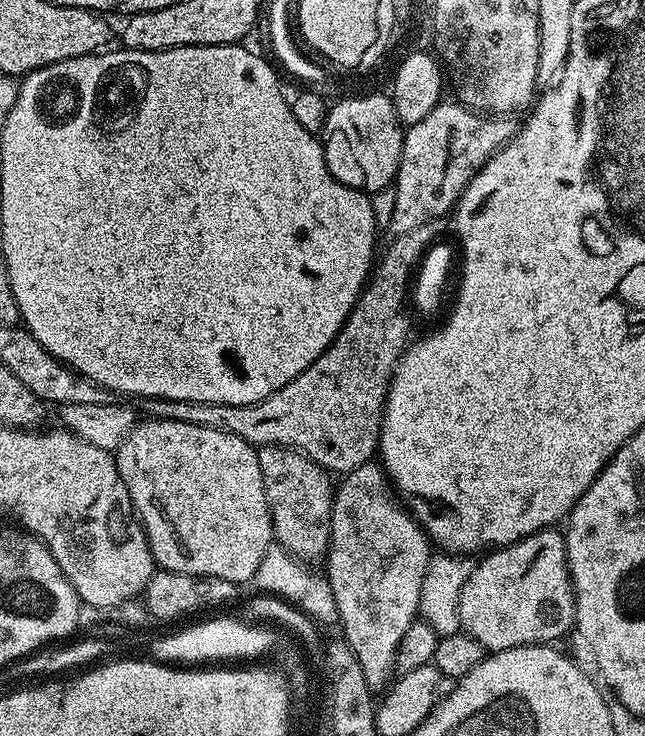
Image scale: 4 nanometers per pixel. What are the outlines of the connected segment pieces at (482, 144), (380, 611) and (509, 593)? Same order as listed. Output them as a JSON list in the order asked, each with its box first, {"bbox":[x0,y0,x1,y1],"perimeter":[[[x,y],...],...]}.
[{"bbox":[388,102,518,236],"perimeter":[[[441,102],[437,104],[434,110],[430,110],[430,114],[426,114],[426,118],[422,118],[422,122],[414,122],[413,124],[407,125],[406,131],[404,133],[404,145],[402,146],[402,154],[400,155],[400,165],[396,171],[396,179],[394,181],[394,189],[396,188],[396,193],[392,196],[392,221],[389,222],[388,228],[389,233],[392,236],[401,236],[402,234],[410,234],[410,230],[416,229],[417,226],[422,226],[426,222],[431,220],[438,220],[447,217],[449,213],[453,211],[456,207],[456,201],[459,200],[460,195],[466,190],[466,186],[474,178],[474,174],[479,168],[482,167],[484,163],[494,153],[500,151],[513,136],[516,135],[518,128],[514,123],[511,124],[511,119],[505,118],[500,114],[481,114],[478,112],[473,112],[471,108],[464,107],[463,104],[459,102],[451,102],[452,104],[447,104],[447,102]]]},{"bbox":[326,464,434,694],"perimeter":[[[363,464],[341,480],[334,488],[326,577],[337,603],[339,627],[344,627],[342,638],[354,650],[368,687],[380,694],[394,679],[402,636],[418,618],[419,595],[434,548],[424,527],[394,495],[383,464]]]},{"bbox":[458,527,576,653],"perimeter":[[[555,527],[544,528],[505,548],[489,551],[481,564],[477,563],[462,586],[458,601],[460,627],[489,653],[505,652],[527,644],[552,644],[559,636],[573,631],[576,622],[576,596],[572,592],[572,575],[568,572],[568,555],[564,532]]]}]

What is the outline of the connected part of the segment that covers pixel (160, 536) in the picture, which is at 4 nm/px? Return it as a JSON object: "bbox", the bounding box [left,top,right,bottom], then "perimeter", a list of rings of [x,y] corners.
{"bbox":[114,418,274,586],"perimeter":[[[144,418],[120,443],[120,447],[114,453],[114,459],[118,474],[132,499],[132,506],[136,509],[140,523],[144,525],[145,534],[148,535],[148,545],[152,551],[153,561],[163,571],[181,572],[187,576],[217,576],[237,586],[243,586],[244,583],[248,584],[254,580],[255,571],[261,565],[267,547],[274,542],[274,533],[272,531],[272,515],[268,509],[268,499],[262,482],[262,470],[258,466],[258,454],[253,445],[247,444],[245,440],[234,434],[226,434],[222,430],[206,430],[206,426],[194,426],[190,422]]]}

